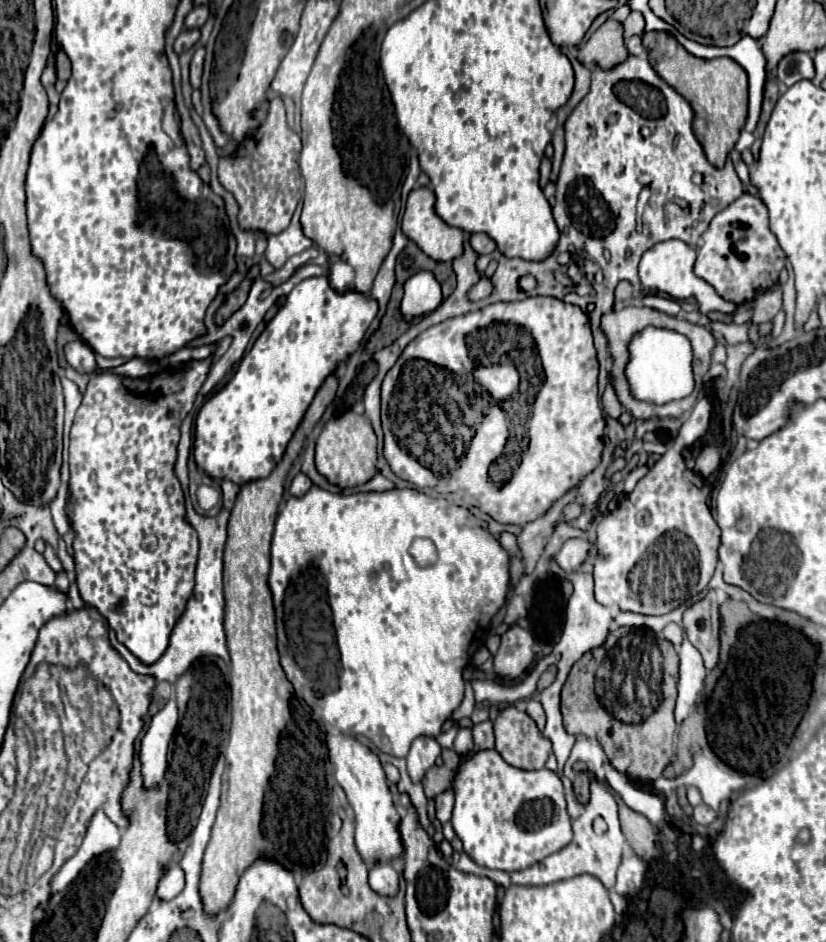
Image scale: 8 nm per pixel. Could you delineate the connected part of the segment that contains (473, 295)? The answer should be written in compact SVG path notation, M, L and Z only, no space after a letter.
M481 277L479 283L475 283L475 285L471 287L471 291L469 291L469 299L471 299L471 301L481 301L481 299L489 297L491 291L493 291L491 281L489 281L487 277Z

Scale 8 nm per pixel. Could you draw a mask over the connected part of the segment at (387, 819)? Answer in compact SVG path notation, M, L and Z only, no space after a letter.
M327 735L327 745L329 757L337 769L337 783L343 787L347 801L355 813L355 845L361 859L367 865L373 865L375 861L397 859L403 853L403 843L399 835L401 817L393 805L393 797L381 761L351 735Z

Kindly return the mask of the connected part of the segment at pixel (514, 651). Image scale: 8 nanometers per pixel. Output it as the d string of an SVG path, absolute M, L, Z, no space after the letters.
M513 625L501 635L501 647L493 657L495 673L507 681L521 677L535 659L533 643L535 639L527 629Z

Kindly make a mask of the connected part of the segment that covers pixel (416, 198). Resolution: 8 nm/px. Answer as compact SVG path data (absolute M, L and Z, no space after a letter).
M417 187L411 191L401 229L411 241L415 241L423 249L423 253L427 253L435 261L453 261L455 257L463 255L463 231L457 227L449 227L435 213L435 193L427 187Z

